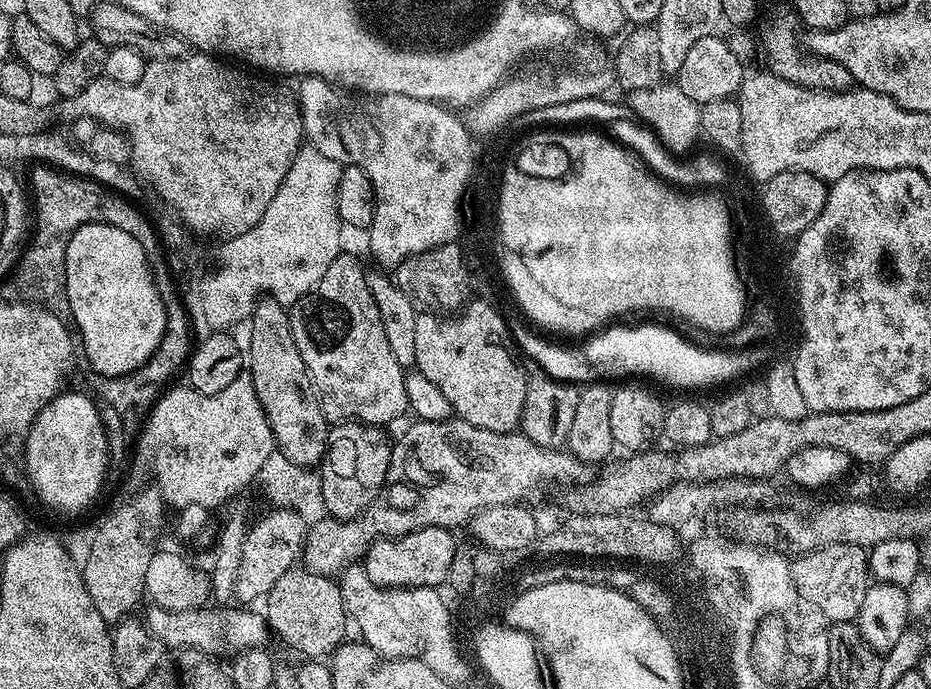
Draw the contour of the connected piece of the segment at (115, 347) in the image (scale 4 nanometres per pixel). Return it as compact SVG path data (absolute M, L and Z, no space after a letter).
M87 224L78 229L66 246L65 286L80 343L85 346L87 367L93 368L97 377L120 377L147 363L167 330L166 310L142 246L126 230L109 224Z

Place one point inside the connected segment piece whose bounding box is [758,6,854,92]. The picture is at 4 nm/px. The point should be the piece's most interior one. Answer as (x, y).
(782, 49)

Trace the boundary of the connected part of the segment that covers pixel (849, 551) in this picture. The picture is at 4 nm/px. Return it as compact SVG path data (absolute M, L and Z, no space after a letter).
M832 543L797 555L790 566L803 601L813 603L829 623L855 621L870 583L867 549L849 543Z

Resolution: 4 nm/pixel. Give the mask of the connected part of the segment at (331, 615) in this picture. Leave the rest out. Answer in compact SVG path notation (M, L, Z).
M303 566L286 570L286 574L282 574L282 578L278 578L269 590L267 604L269 629L280 635L282 643L301 652L301 657L324 658L345 643L344 631L350 628L350 617L344 608L339 583L333 577L314 574Z

